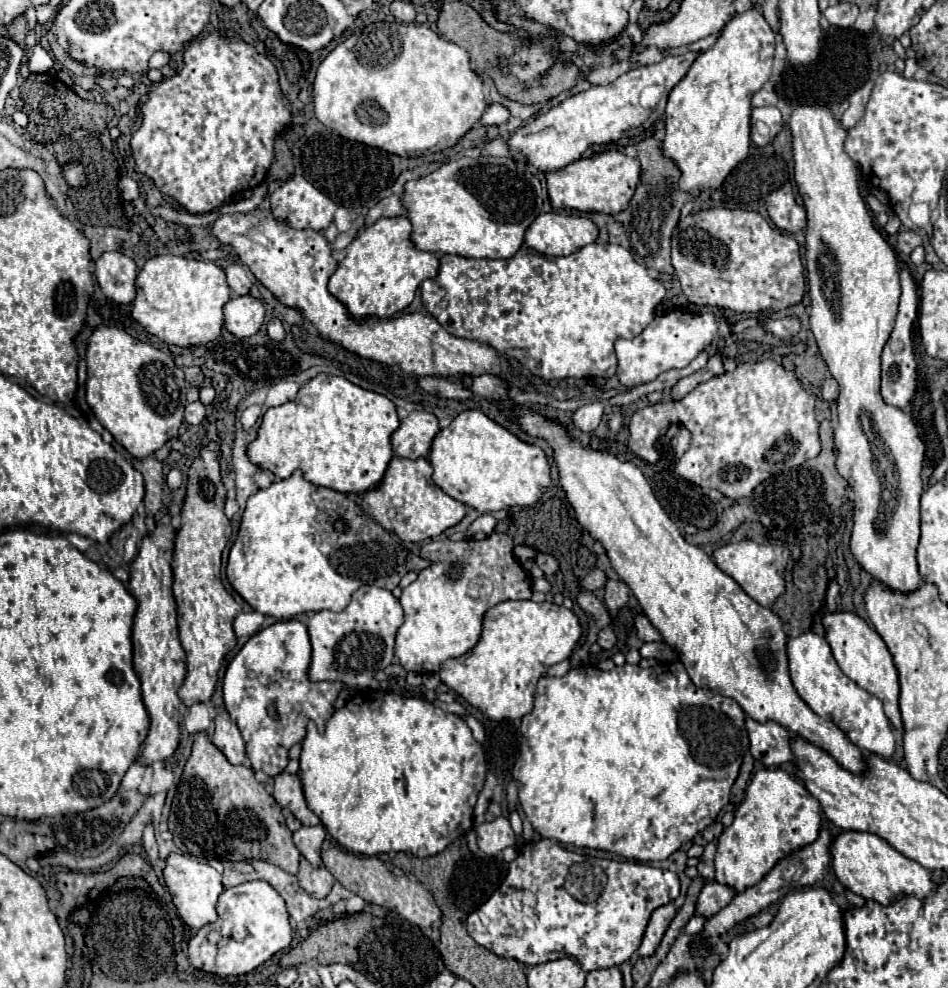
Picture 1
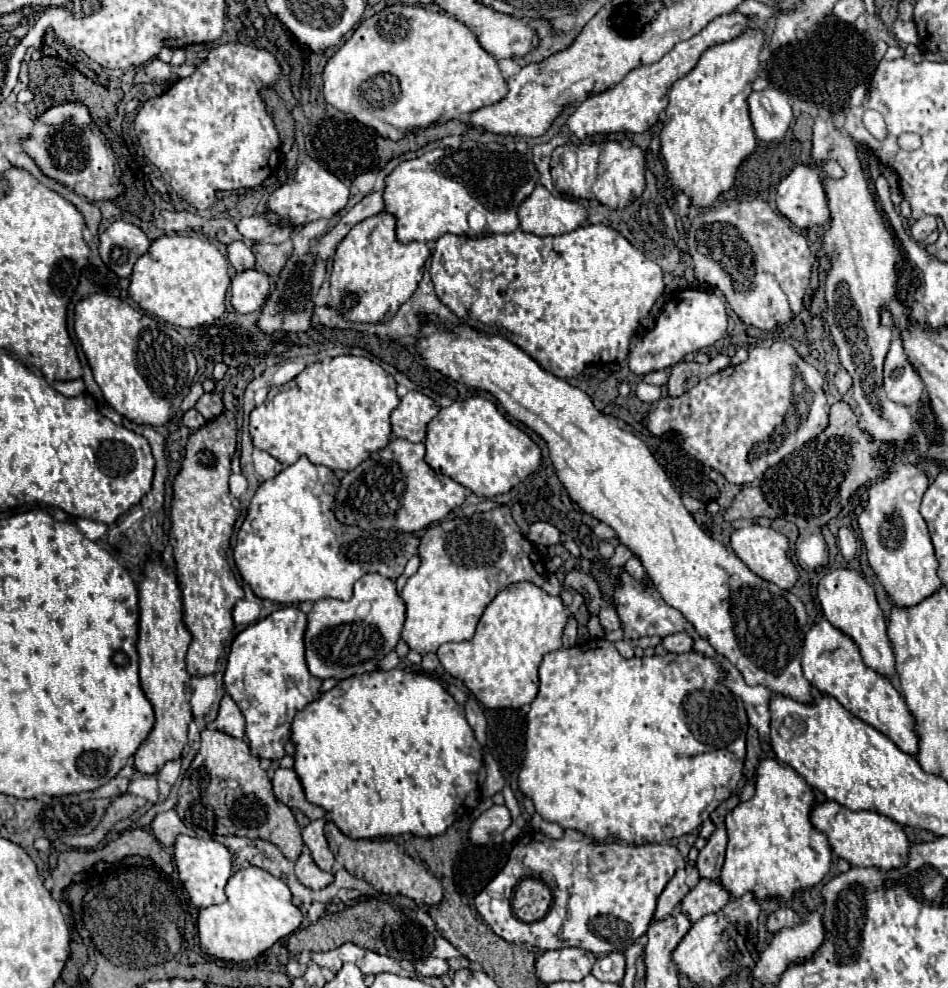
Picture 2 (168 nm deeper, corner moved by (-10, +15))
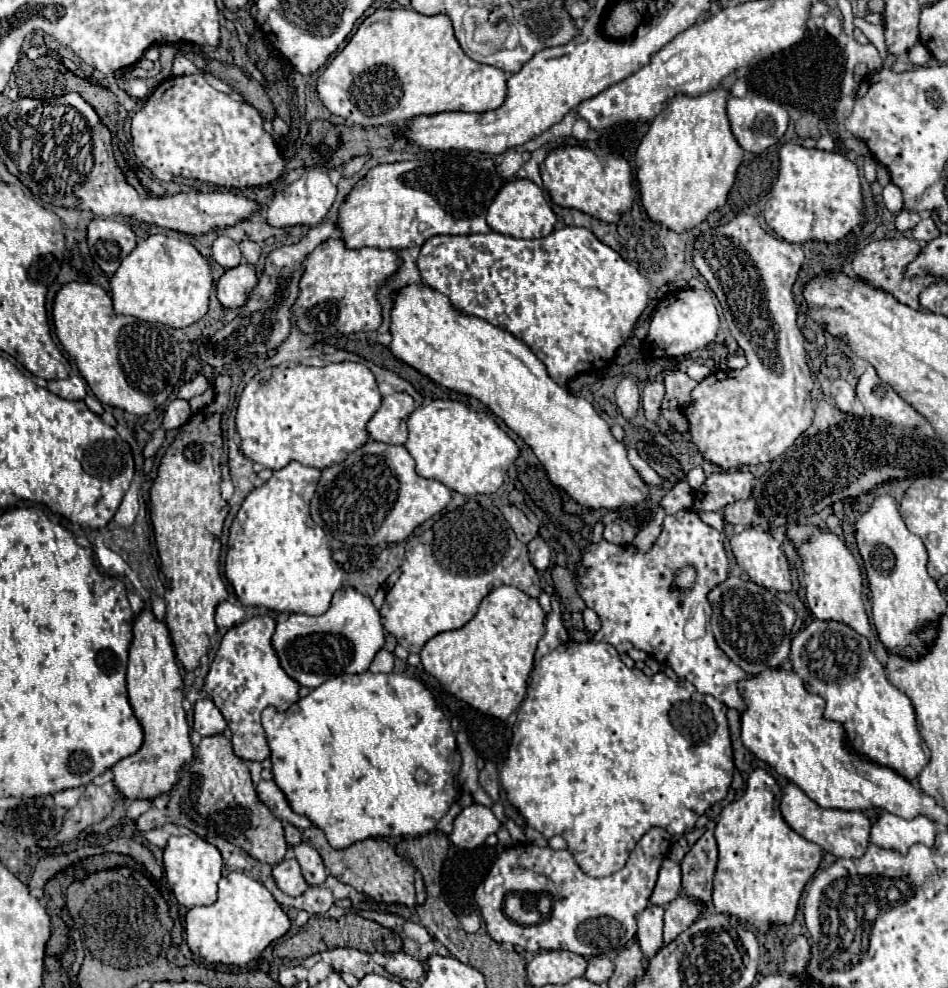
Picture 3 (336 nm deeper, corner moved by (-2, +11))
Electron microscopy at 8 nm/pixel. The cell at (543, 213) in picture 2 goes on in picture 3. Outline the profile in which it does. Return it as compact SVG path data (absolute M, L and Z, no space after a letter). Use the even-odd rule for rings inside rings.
M513 180L513 182L505 184L505 188L501 188L501 192L495 196L493 204L489 206L487 224L491 226L491 230L501 232L505 236L531 240L531 238L549 236L557 226L557 214L547 204L547 200L537 184L533 184L531 180Z

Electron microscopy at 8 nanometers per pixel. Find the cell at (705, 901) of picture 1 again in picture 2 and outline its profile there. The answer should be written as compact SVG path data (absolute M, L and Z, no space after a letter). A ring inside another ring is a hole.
M701 880L691 892L681 900L681 912L691 920L697 922L699 918L719 912L729 902L729 894L719 886L719 882Z

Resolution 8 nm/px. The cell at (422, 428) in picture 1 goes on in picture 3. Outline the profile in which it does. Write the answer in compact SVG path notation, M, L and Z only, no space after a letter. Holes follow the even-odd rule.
M393 392L383 398L381 408L369 420L369 436L385 444L405 444L409 436L407 420L415 412L415 400L405 392Z

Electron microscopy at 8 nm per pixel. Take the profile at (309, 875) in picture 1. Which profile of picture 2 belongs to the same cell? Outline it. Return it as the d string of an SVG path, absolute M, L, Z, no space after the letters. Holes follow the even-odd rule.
M307 848L301 852L301 856L295 862L295 876L303 886L307 886L311 890L321 890L333 880L331 872L323 872L321 868L315 866Z

